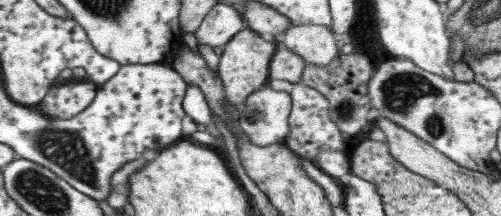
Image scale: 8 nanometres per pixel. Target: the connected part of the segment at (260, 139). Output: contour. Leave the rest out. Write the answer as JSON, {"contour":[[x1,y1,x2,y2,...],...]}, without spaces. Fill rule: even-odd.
{"contour":[[261,88,252,93,239,109,241,128,260,146,284,143,288,138,293,109,291,93]]}

